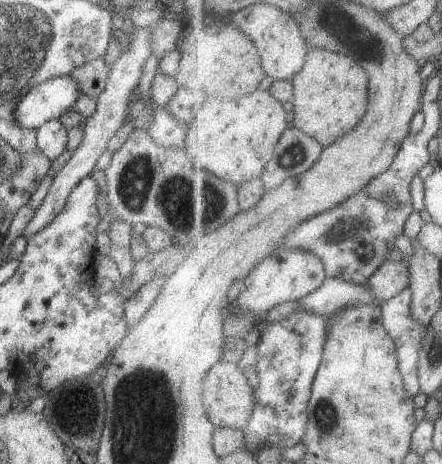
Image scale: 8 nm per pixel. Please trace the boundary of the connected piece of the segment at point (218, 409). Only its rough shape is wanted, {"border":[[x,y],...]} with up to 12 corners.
{"border":[[220,362],[206,380],[218,427],[244,429],[256,391],[238,364]]}

